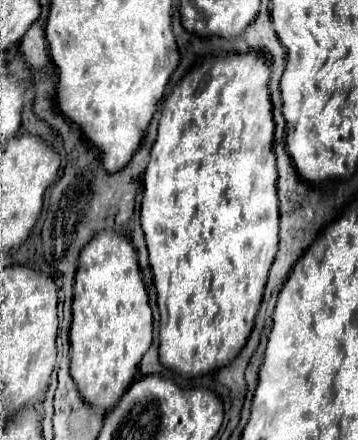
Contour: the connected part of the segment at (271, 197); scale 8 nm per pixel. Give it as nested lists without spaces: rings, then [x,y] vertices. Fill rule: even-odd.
[[[247,52],[247,54],[221,54],[215,58],[205,58],[205,62],[197,62],[191,72],[187,72],[179,84],[171,90],[171,94],[165,100],[163,114],[159,120],[159,132],[157,140],[151,148],[151,158],[143,176],[145,194],[141,202],[141,226],[147,240],[149,250],[149,262],[153,270],[153,282],[157,290],[157,308],[161,314],[159,324],[159,360],[163,366],[187,374],[187,376],[199,376],[207,374],[211,370],[217,370],[225,364],[229,364],[243,344],[247,342],[247,336],[253,328],[253,318],[259,310],[263,288],[267,284],[267,272],[273,264],[275,252],[277,252],[277,234],[279,234],[279,208],[277,208],[277,158],[273,150],[273,134],[275,134],[275,122],[271,116],[271,96],[269,96],[269,78],[271,78],[271,64],[261,52]],[[213,62],[213,72],[207,70]]]

